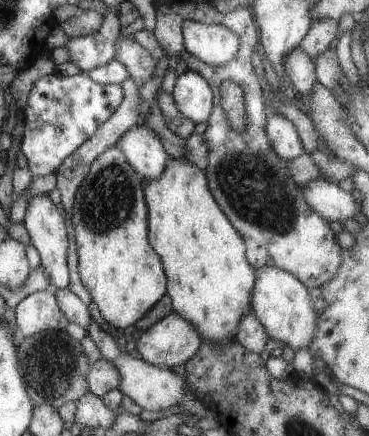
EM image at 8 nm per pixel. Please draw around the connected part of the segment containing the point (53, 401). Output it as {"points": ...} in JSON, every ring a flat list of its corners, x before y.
{"points":[[44,330,36,336,21,338,18,345,18,362,25,379,26,392,34,405,49,404,58,408,66,402,77,401,88,392,86,376,92,363,84,354,80,341,68,335,66,330]]}

